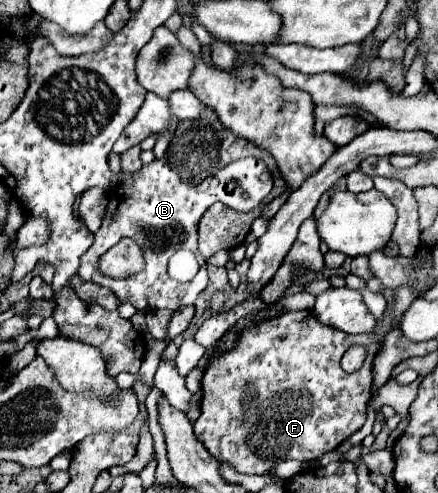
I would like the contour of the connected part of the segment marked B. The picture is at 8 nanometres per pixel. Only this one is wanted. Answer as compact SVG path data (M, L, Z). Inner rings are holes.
M243 158L237 162L231 162L229 166L221 168L217 174L207 176L201 182L195 180L183 180L177 172L173 172L167 164L167 160L153 160L151 164L143 166L137 172L137 178L129 186L115 186L107 192L109 206L103 218L101 228L95 232L93 246L81 256L81 268L79 278L83 282L101 284L105 288L111 288L113 294L121 304L131 304L137 310L149 312L149 310L177 310L183 306L195 304L197 296L207 286L207 268L205 258L197 250L197 226L203 216L203 212L213 206L215 202L225 202L225 206L237 210L237 212L249 212L255 206L259 206L267 194L273 188L273 176L263 160L257 158ZM247 194L247 198L243 198ZM123 236L129 236L137 240L137 244L145 252L145 270L141 270L135 276L129 276L125 280L107 278L97 270L99 256L115 246ZM177 250L191 250L195 252L201 270L191 282L177 282L167 274L167 262Z

